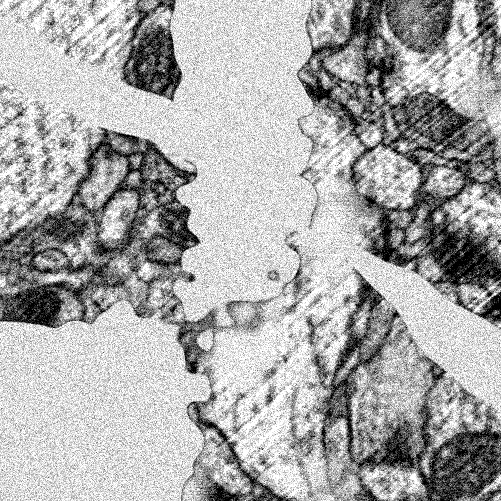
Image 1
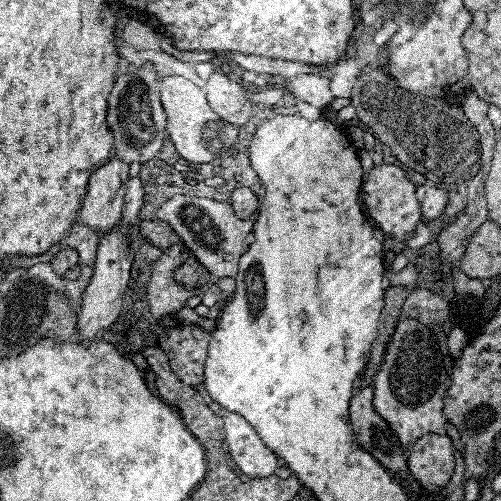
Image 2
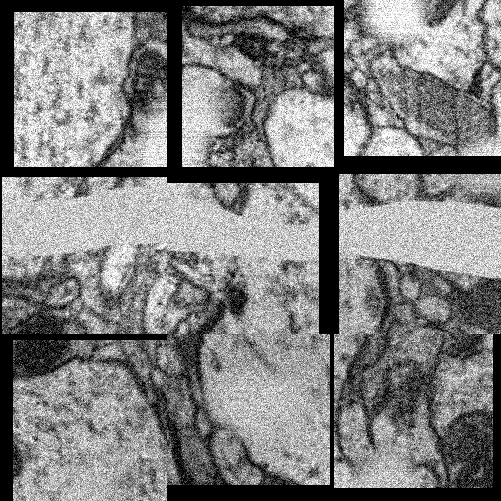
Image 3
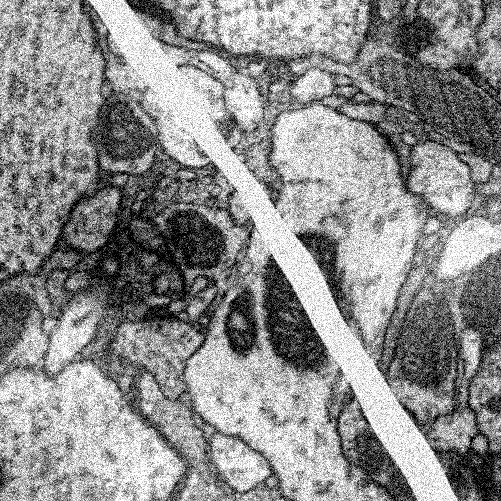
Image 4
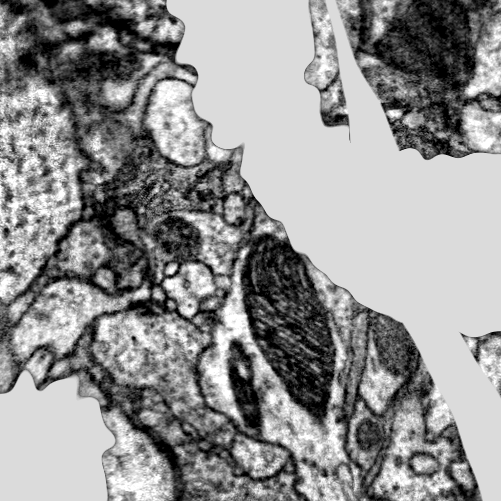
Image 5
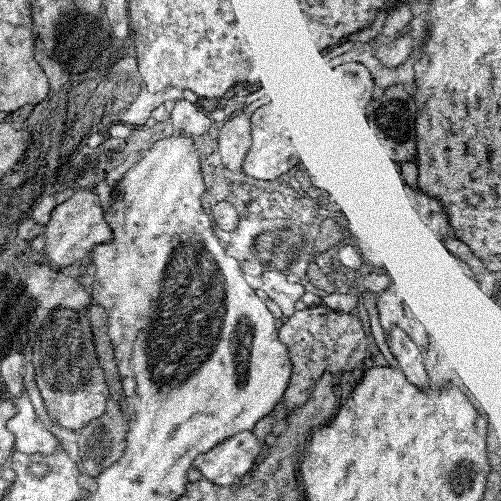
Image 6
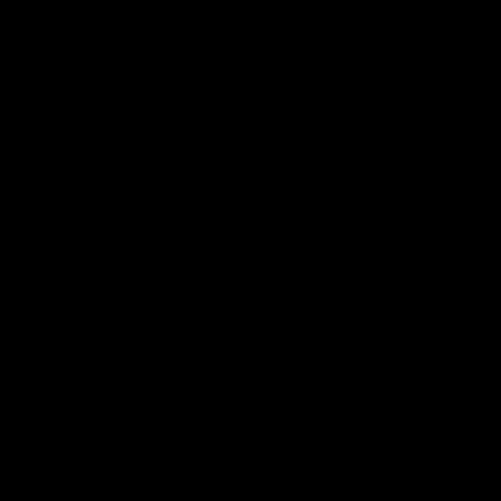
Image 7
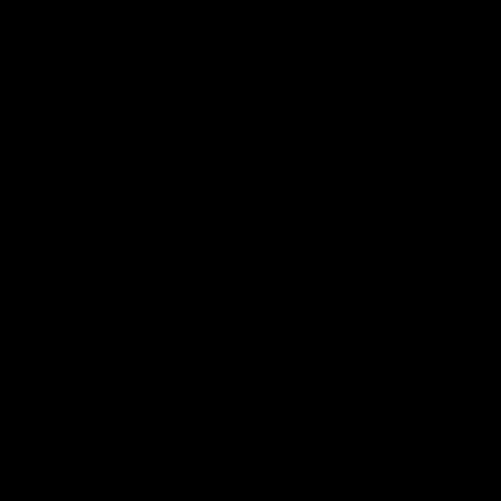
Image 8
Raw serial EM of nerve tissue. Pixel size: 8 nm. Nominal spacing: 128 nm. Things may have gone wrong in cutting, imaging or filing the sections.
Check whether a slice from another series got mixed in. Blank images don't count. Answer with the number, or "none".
none

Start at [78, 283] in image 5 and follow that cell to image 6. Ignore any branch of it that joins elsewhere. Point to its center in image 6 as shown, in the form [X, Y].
[400, 306]

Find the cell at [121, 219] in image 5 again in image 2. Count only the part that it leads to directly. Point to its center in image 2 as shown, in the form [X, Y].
[159, 234]

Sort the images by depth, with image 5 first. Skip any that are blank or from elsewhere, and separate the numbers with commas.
5, 6, 4, 2, 3, 1

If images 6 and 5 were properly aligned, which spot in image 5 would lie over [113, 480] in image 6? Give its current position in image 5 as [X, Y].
[356, 476]

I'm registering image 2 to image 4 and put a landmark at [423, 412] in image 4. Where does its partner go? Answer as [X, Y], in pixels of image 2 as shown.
[409, 421]

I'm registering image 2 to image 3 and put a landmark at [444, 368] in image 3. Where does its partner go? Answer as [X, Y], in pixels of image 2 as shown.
[453, 353]

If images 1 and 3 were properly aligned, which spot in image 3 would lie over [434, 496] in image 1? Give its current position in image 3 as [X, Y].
[447, 471]

